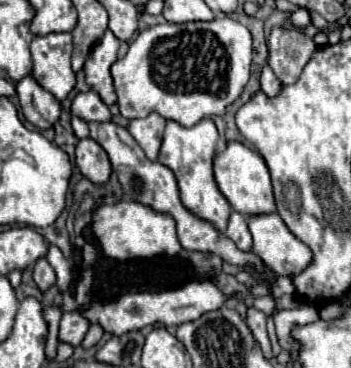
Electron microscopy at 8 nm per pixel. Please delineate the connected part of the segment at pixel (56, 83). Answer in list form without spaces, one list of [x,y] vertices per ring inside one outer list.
[[[71,32],[34,37],[30,43],[34,79],[60,101],[64,101],[76,85],[76,77],[70,67],[73,49]]]

